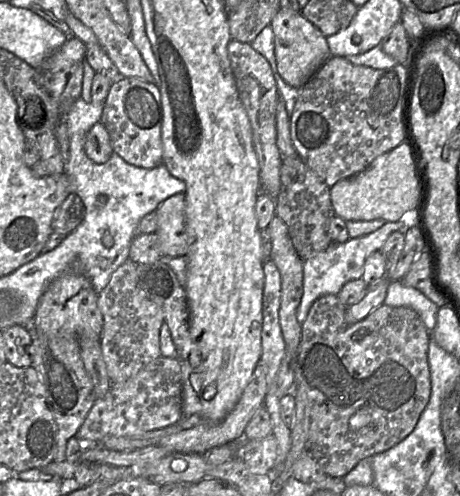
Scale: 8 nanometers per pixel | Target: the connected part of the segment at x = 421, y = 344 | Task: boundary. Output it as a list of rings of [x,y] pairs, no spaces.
[[[328,294],[318,298],[311,306],[305,322],[301,326],[301,342],[293,362],[294,389],[301,392],[306,414],[309,419],[309,434],[306,451],[320,466],[324,473],[335,478],[343,478],[364,458],[382,453],[405,439],[414,429],[426,407],[430,392],[430,373],[427,361],[429,333],[419,316],[410,307],[390,307],[382,304],[372,311],[365,319],[353,325],[346,325],[345,315],[348,307],[341,304],[337,295]]]

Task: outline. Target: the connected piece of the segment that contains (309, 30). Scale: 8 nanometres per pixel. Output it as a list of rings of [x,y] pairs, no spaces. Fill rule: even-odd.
[[[280,9],[271,21],[277,69],[289,85],[301,88],[331,57],[326,37],[301,12]]]

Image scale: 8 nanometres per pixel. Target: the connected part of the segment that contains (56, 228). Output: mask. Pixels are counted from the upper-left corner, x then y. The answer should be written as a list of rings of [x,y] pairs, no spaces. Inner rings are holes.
[[[70,193],[56,209],[51,223],[52,233],[63,239],[75,230],[85,216],[85,206],[76,193]]]

